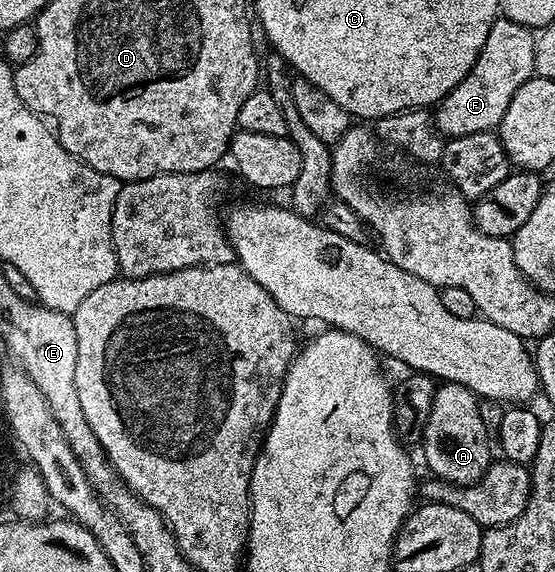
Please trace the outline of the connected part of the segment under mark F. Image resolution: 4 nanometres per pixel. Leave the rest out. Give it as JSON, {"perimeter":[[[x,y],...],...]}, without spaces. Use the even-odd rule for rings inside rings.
{"perimeter":[[[497,16],[466,79],[462,79],[462,83],[458,83],[458,87],[454,87],[454,91],[450,91],[435,106],[436,130],[445,139],[499,130],[506,107],[510,107],[510,99],[514,99],[518,87],[529,81],[535,72],[533,30],[522,23],[514,23],[509,17]]]}

